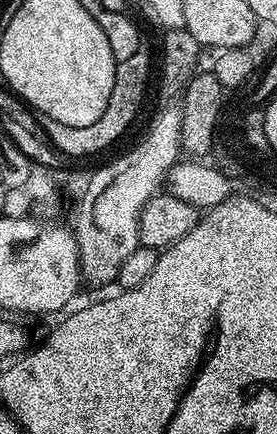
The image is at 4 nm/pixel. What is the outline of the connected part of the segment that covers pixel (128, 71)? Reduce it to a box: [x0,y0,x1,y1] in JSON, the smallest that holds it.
[40,51,150,159]

